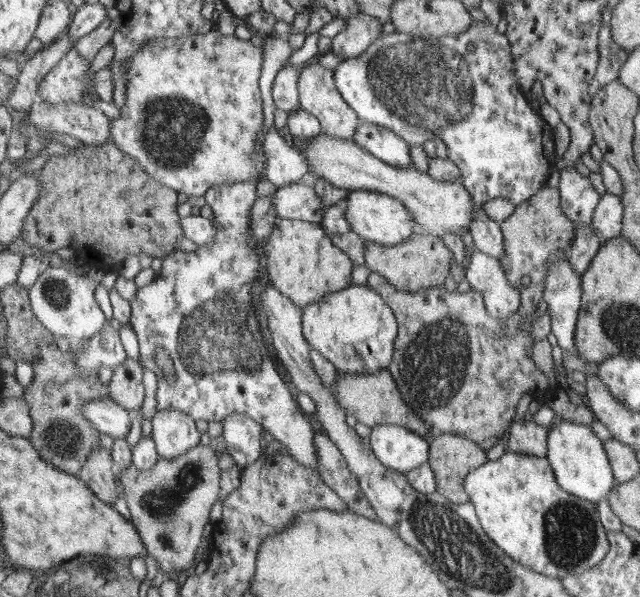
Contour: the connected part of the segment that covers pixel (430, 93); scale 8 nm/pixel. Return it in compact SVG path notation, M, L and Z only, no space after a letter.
M489 19L475 20L470 25L470 29L462 34L442 35L441 38L404 34L395 31L373 41L365 53L354 58L343 59L335 70L336 84L346 102L358 113L362 122L368 122L395 131L395 134L403 137L411 145L412 149L423 147L430 140L437 138L443 140L447 144L447 150L449 150L448 158L458 165L461 174L463 174L462 183L464 188L473 195L473 199L478 206L483 206L484 203L495 198L507 198L518 206L531 199L533 195L538 194L548 184L557 161L555 160L553 129L543 121L537 109L530 103L527 92L518 84L516 73L514 73L514 55L511 54L511 49L510 39L505 33L499 33L497 25L493 25Z

